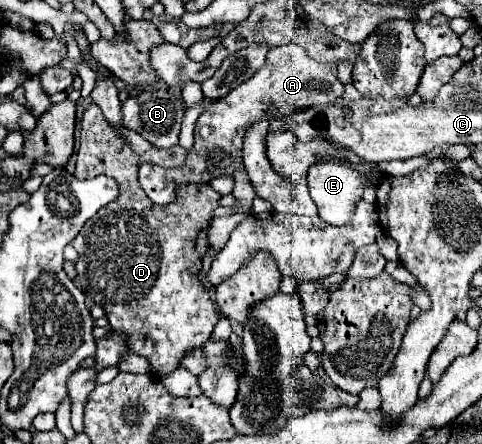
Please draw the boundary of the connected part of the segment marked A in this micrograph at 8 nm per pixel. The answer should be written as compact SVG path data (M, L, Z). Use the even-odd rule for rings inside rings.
M299 45L273 47L267 53L265 65L243 85L229 95L217 99L197 119L195 145L187 153L185 165L179 169L163 169L158 165L143 163L138 171L138 181L155 205L167 205L175 201L175 189L187 183L209 183L219 175L233 177L243 169L243 137L247 129L257 121L271 121L273 117L289 115L291 111L305 111L315 105L335 103L343 95L343 85L337 79L335 67L323 67L307 55Z

